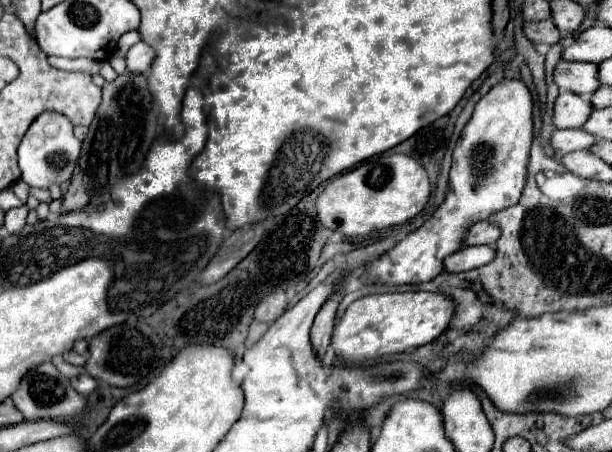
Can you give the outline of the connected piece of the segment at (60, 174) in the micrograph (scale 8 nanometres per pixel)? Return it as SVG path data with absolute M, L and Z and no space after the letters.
M44 111L26 131L20 147L18 147L18 163L22 169L22 181L30 187L48 189L50 183L64 183L72 177L76 161L80 157L82 141L74 135L74 125L68 123L68 117L56 111Z

